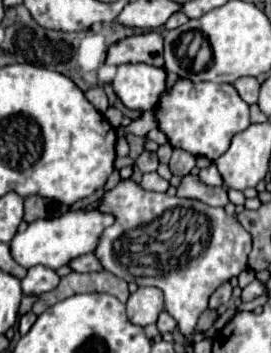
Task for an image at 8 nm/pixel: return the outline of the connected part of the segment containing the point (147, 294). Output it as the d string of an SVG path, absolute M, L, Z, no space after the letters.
M139 288L127 300L127 316L137 326L155 324L163 310L163 292L159 288Z

